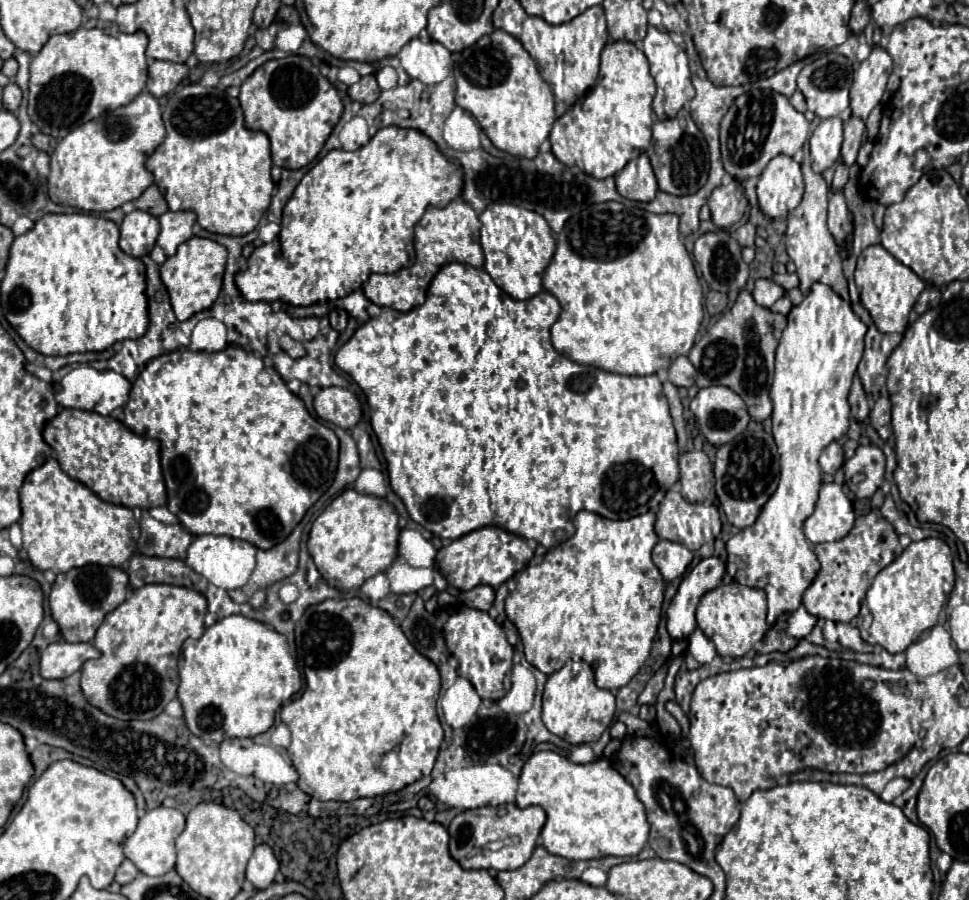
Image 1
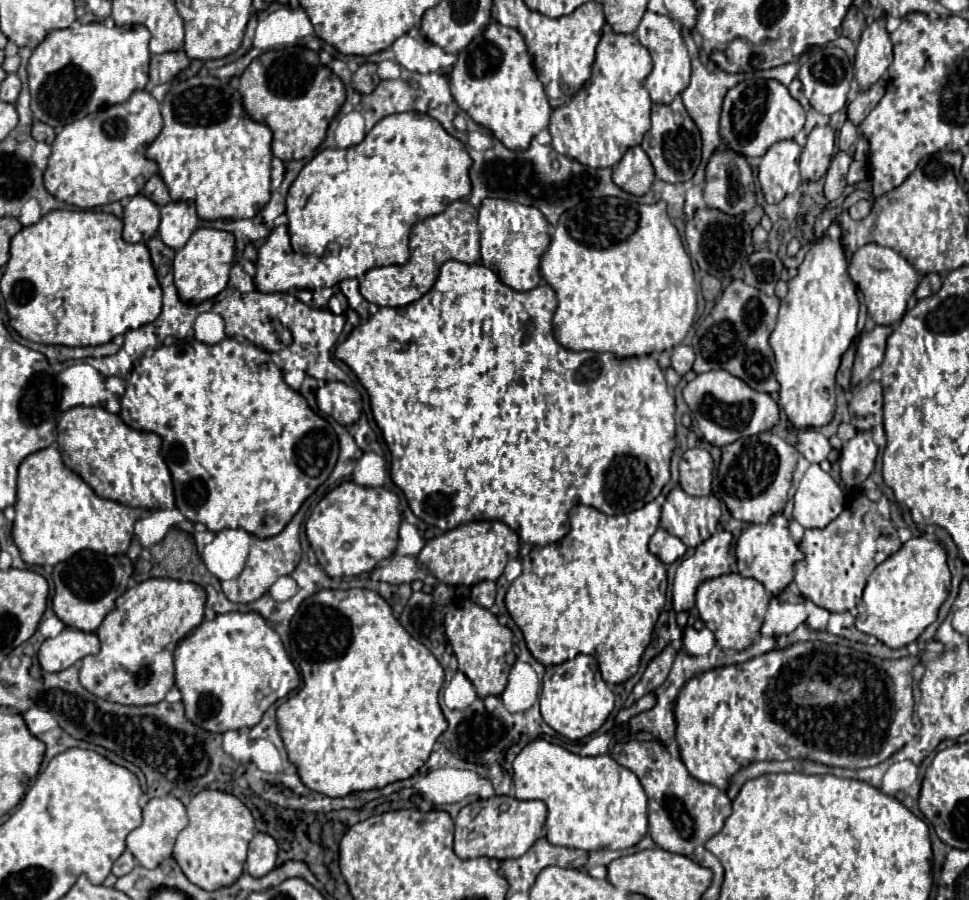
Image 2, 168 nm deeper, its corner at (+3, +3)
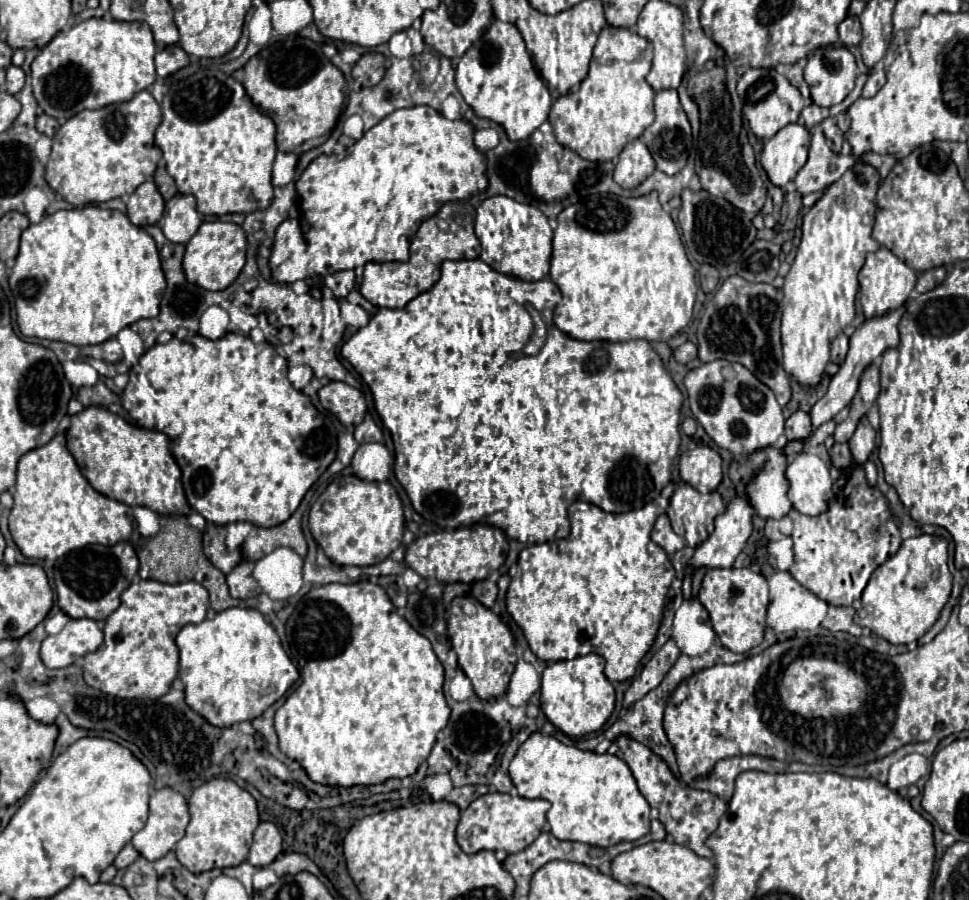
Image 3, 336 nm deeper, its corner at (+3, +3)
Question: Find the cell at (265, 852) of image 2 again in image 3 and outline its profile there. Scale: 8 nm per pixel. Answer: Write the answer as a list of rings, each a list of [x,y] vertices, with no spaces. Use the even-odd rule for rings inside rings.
[[[263,821],[255,835],[249,853],[249,863],[255,867],[267,867],[281,853],[281,833],[271,821]]]

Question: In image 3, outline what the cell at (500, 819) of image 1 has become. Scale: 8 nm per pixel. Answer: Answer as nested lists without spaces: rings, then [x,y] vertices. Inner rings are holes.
[[[487,793],[475,799],[461,813],[461,821],[457,825],[457,843],[465,853],[477,853],[481,849],[503,849],[507,853],[519,853],[539,837],[547,811],[549,801],[545,799],[525,799],[509,793]]]

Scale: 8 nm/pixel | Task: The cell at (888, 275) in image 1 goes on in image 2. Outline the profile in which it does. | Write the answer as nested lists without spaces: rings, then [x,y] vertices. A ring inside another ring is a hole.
[[[869,243],[853,253],[849,263],[849,275],[853,283],[859,287],[859,291],[863,293],[869,317],[877,325],[885,325],[885,327],[901,321],[907,309],[907,301],[913,297],[921,281],[921,275],[899,253],[875,243]]]

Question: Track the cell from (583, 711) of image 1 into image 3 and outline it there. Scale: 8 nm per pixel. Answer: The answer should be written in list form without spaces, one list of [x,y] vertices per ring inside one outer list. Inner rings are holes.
[[[597,653],[547,665],[541,683],[541,709],[557,729],[571,737],[581,737],[599,731],[611,717],[615,709],[615,689],[605,677],[603,667],[605,659]]]

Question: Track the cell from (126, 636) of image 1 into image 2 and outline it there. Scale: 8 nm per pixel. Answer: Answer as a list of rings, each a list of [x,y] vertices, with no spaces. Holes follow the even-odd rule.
[[[147,579],[131,589],[127,589],[115,603],[117,607],[103,619],[97,629],[97,637],[101,641],[101,651],[95,657],[85,657],[79,681],[81,685],[107,701],[121,703],[121,705],[155,705],[165,699],[167,691],[175,685],[175,669],[173,669],[173,651],[177,643],[203,621],[203,607],[205,607],[205,591],[203,587],[177,581],[177,579]]]

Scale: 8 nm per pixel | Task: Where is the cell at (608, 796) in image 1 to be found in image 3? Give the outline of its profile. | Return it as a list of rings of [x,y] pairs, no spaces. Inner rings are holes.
[[[533,733],[525,743],[519,745],[511,765],[509,773],[513,779],[513,785],[517,787],[521,797],[527,799],[547,799],[551,803],[551,809],[547,811],[547,821],[551,825],[551,833],[557,839],[565,841],[581,841],[589,845],[599,847],[611,847],[621,841],[635,841],[649,833],[649,803],[641,795],[637,781],[633,773],[629,771],[629,765],[621,761],[619,757],[611,753],[595,753],[595,751],[583,751],[577,747],[563,745],[551,735]]]

